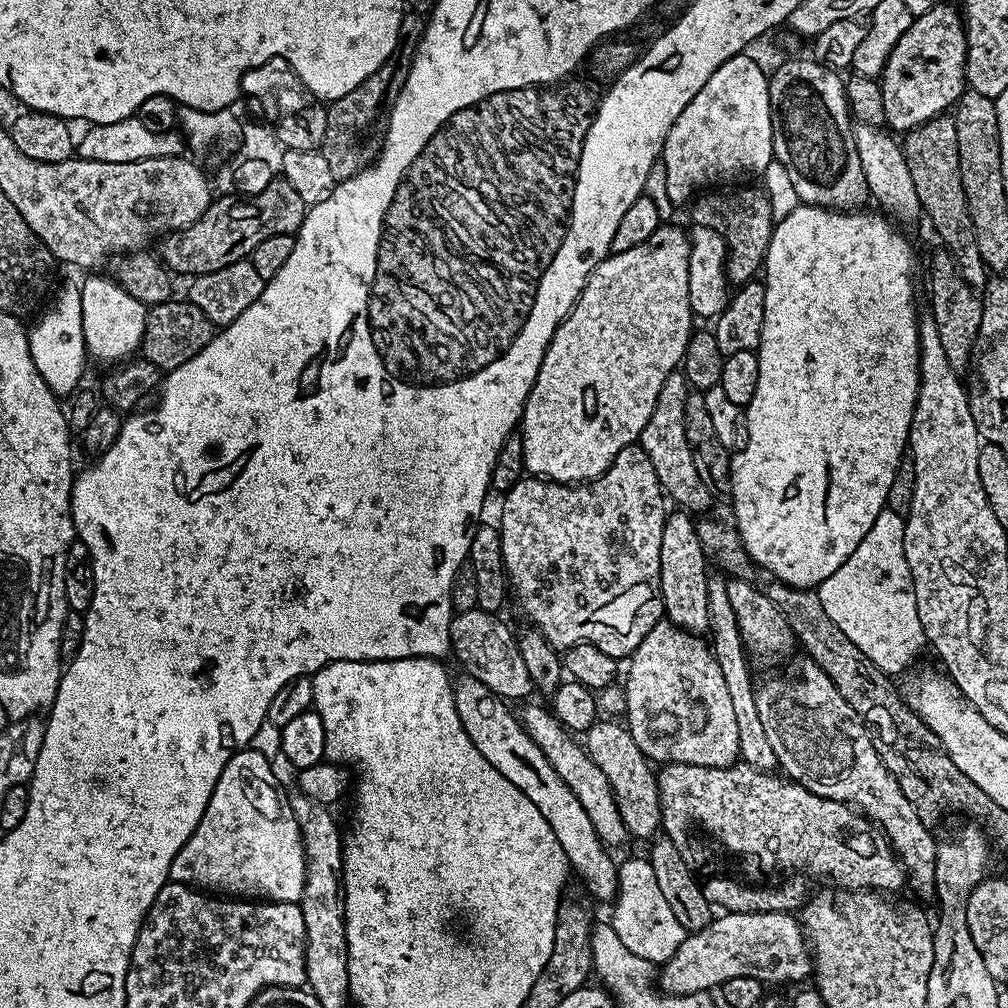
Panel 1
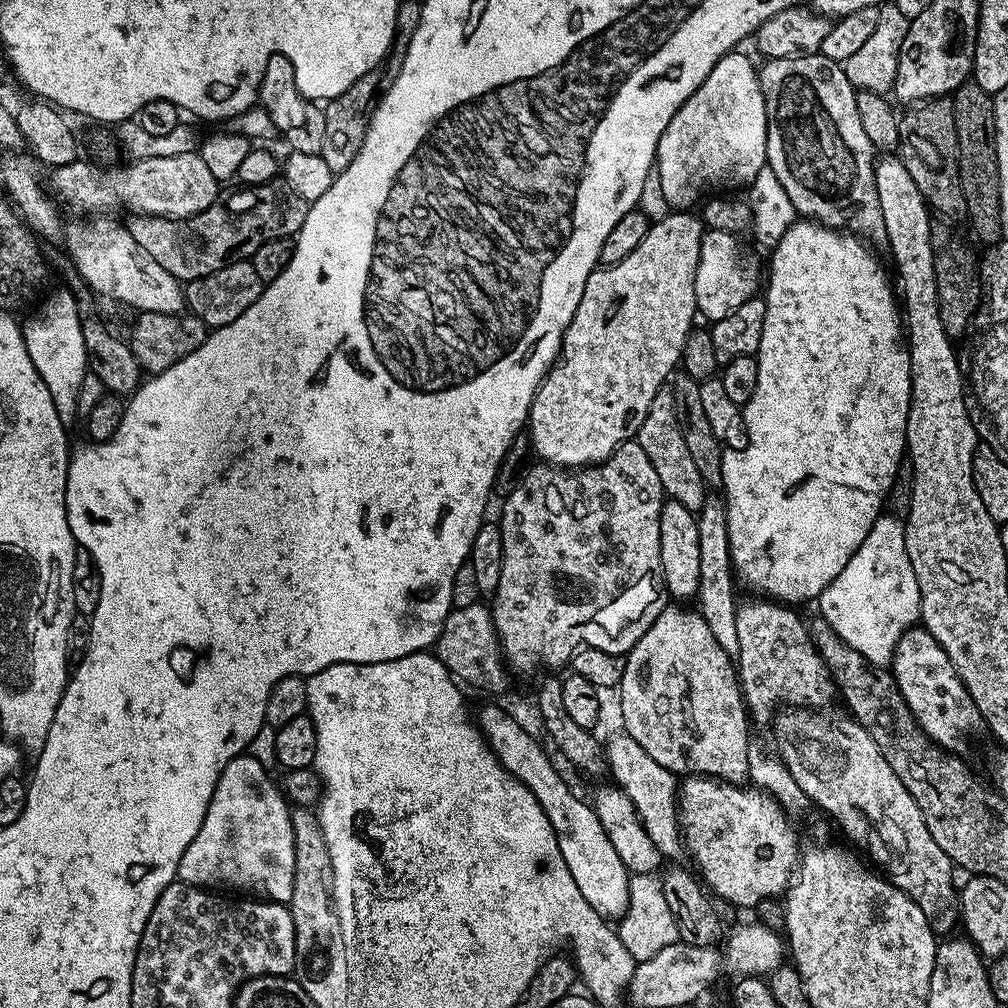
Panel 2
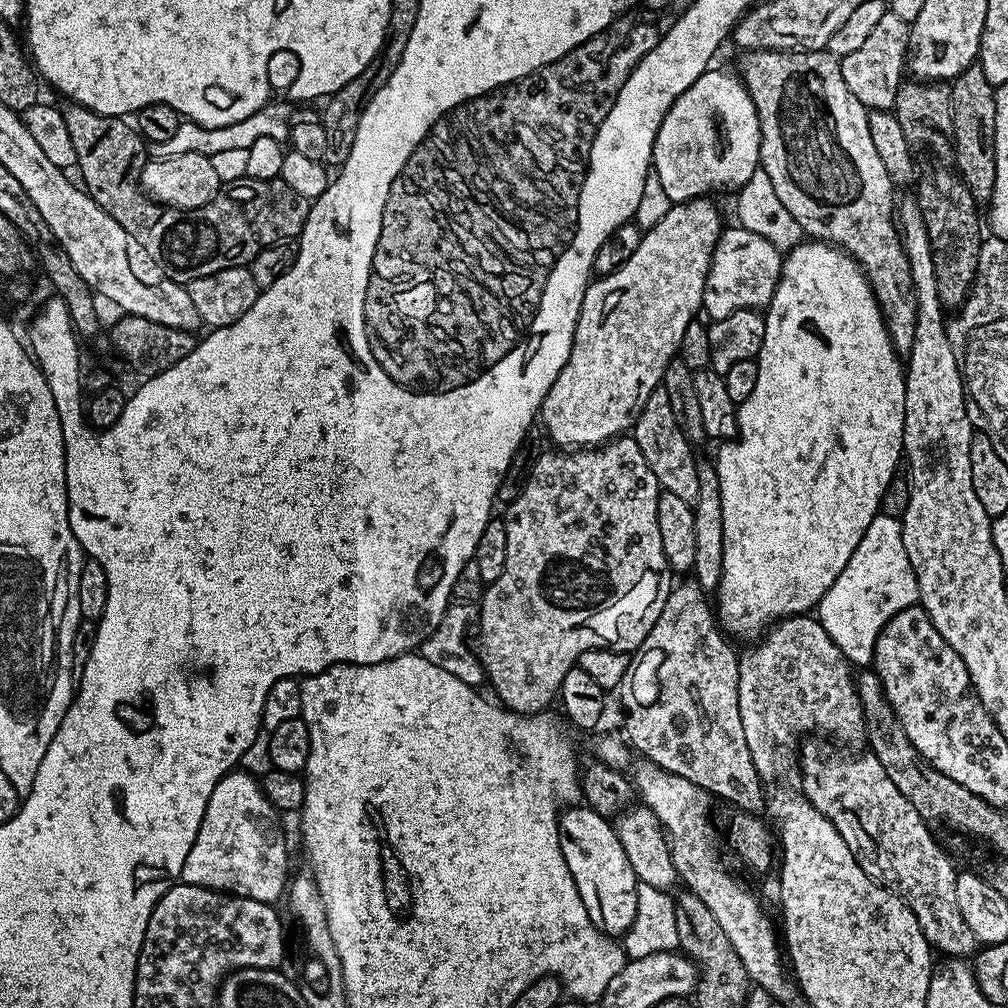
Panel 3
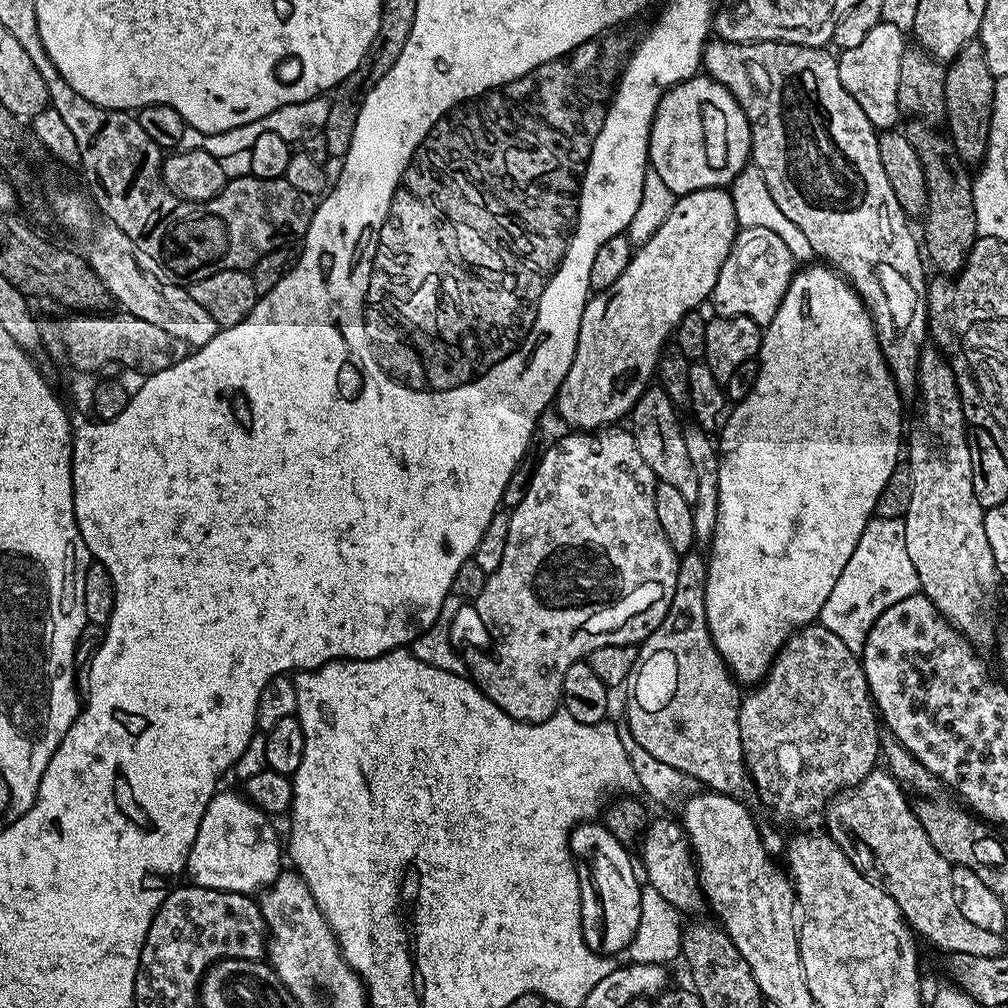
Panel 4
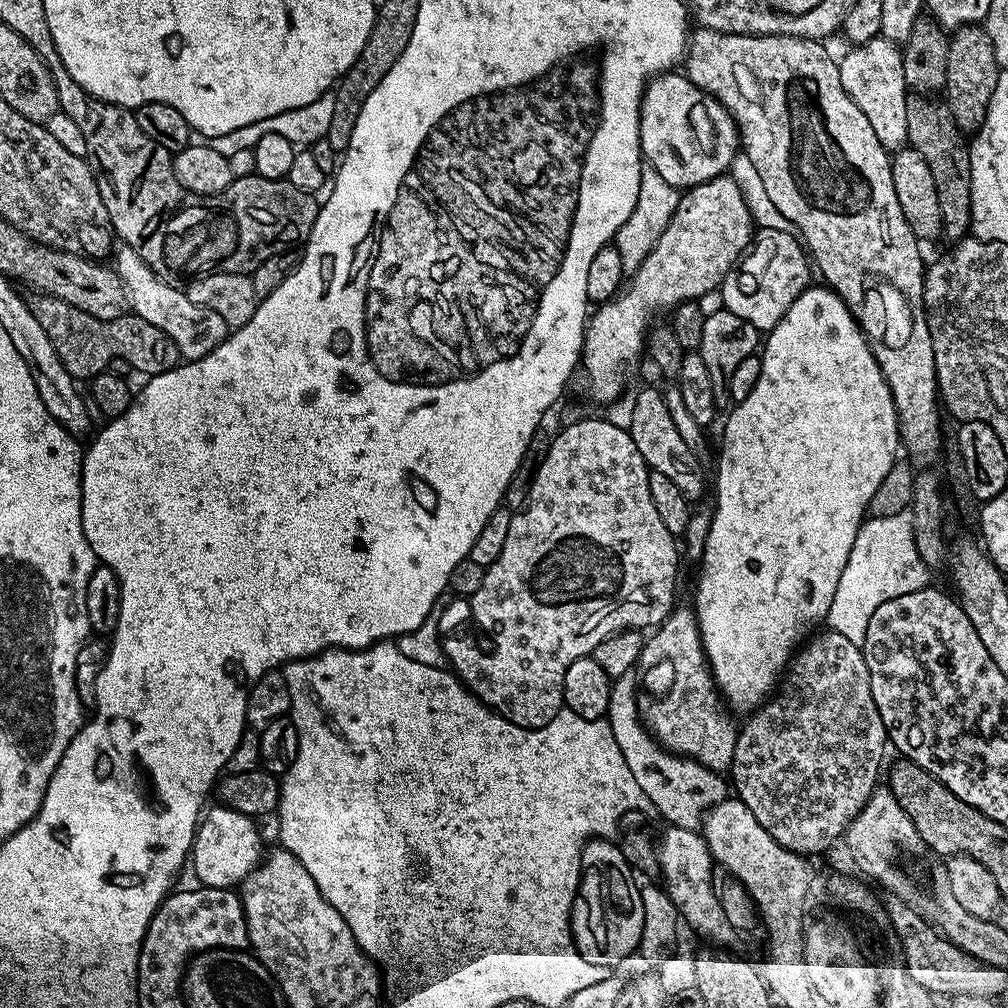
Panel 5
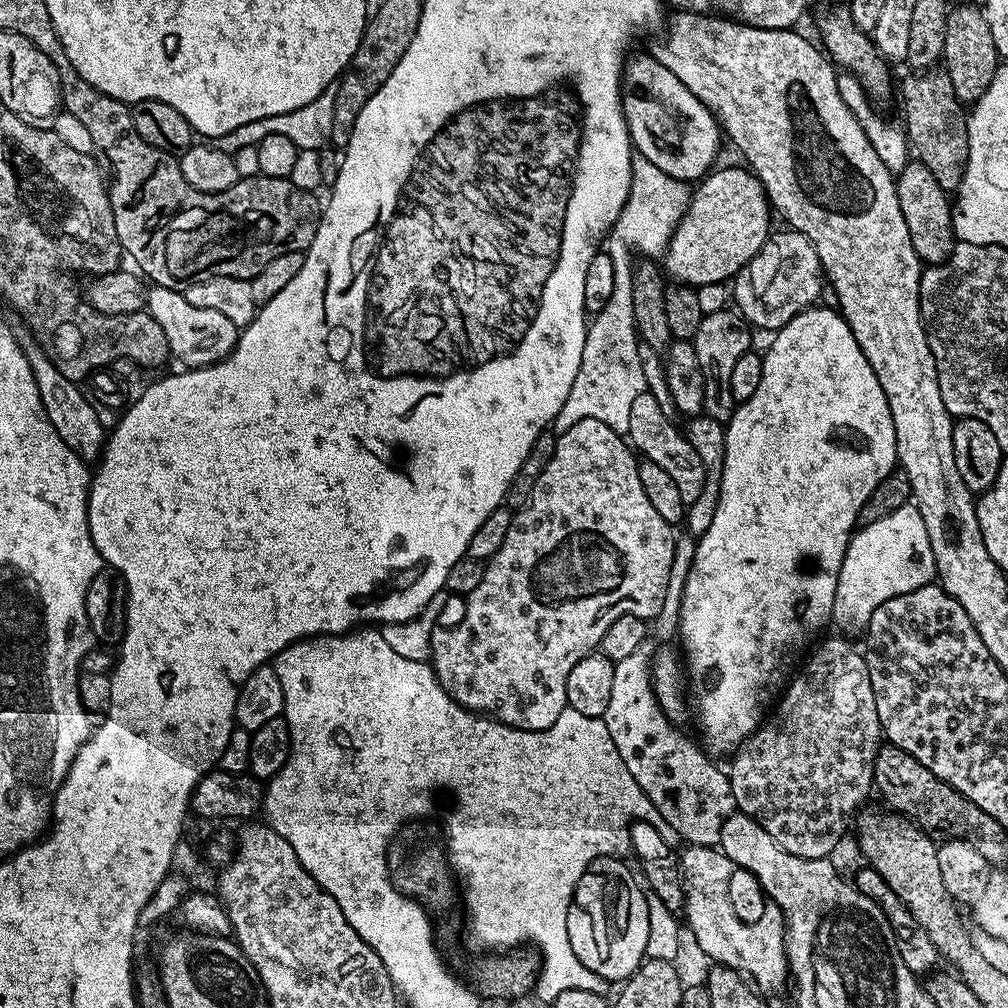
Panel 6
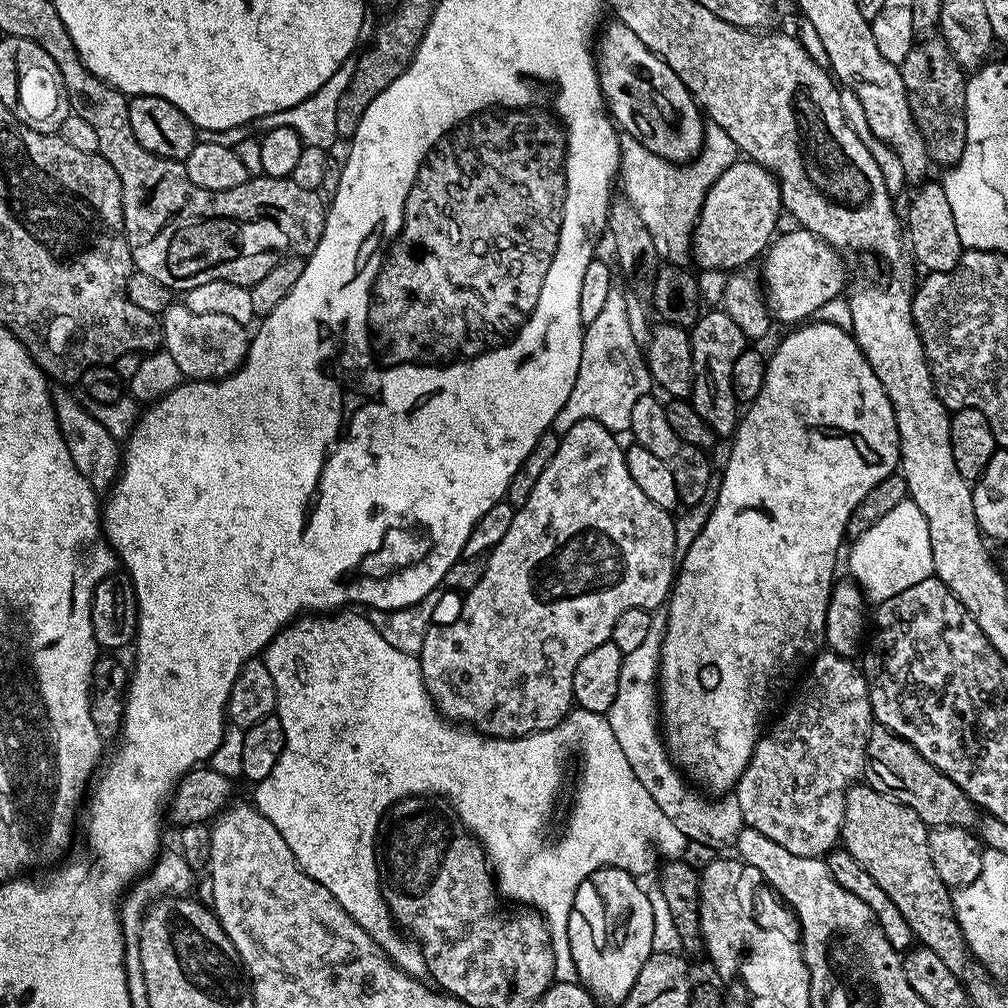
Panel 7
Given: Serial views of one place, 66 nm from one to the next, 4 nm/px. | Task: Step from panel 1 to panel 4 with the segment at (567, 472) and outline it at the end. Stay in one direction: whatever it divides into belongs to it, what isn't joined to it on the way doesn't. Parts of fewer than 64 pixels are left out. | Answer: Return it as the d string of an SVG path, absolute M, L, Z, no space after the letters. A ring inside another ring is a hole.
M727 187L694 190L679 197L673 203L666 222L658 226L652 237L639 245L632 253L632 260L622 270L618 282L606 290L589 295L588 305L582 310L582 322L578 326L578 342L570 370L562 378L562 386L556 392L554 412L561 416L572 430L599 430L615 425L627 417L638 398L653 383L660 354L673 339L678 322L688 312L711 297L714 282L718 282L718 270L726 262L738 225L734 202Z

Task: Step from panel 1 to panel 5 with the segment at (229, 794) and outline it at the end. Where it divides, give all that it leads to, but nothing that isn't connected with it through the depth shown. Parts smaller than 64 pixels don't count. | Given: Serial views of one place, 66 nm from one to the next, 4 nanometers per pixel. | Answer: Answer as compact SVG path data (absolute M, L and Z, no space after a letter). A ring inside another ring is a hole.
M225 806L218 808L209 807L203 813L202 819L197 827L196 836L192 839L192 850L190 853L190 868L196 871L196 876L201 885L206 888L232 888L239 885L250 875L261 862L260 832L256 829L257 821L251 816L238 813Z

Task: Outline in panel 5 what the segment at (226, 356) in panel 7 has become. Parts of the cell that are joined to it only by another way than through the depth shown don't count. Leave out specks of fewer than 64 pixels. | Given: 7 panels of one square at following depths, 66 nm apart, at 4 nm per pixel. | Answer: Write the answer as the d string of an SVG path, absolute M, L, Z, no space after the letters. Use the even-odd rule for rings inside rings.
M117 247L114 271L124 281L124 292L127 295L129 309L152 326L158 326L167 337L174 342L175 348L185 361L201 360L210 350L214 350L230 335L230 329L222 317L214 314L214 310L206 310L206 306L198 306L190 300L187 291L175 284L167 284L133 248Z

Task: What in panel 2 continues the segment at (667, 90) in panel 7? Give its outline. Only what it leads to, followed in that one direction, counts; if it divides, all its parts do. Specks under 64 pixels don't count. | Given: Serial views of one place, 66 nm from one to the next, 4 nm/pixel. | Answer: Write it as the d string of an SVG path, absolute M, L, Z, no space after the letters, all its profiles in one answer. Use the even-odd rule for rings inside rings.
M744 50L727 52L716 63L714 70L710 70L706 82L702 82L702 86L698 86L698 90L694 90L690 99L676 111L674 118L670 118L670 126L666 126L656 147L654 171L660 175L662 191L666 193L669 209L691 209L691 204L707 188L744 188L750 185L758 172L768 163L768 118L757 65L752 65L751 58Z

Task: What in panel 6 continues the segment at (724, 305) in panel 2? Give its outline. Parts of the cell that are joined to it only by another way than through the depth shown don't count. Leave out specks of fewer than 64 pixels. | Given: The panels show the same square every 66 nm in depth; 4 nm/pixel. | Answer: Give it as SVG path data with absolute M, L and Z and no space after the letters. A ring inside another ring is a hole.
M773 231L768 241L754 254L747 268L736 273L730 284L730 296L741 316L753 329L775 330L786 326L803 308L813 307L820 296L820 287L825 287L820 259L814 246L801 232Z

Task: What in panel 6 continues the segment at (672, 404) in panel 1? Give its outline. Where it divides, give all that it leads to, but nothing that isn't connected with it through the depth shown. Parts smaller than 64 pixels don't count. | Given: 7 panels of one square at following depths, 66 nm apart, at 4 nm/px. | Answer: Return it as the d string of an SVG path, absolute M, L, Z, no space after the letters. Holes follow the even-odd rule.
M644 391L638 394L638 399L634 401L630 409L630 430L626 433L633 449L643 459L650 462L658 462L666 474L670 474L670 479L674 481L674 486L678 486L678 494L682 494L682 502L689 506L695 502L703 488L703 466L702 459L698 458L697 451L691 446L684 436L683 431L658 406L658 402L653 398L651 392Z

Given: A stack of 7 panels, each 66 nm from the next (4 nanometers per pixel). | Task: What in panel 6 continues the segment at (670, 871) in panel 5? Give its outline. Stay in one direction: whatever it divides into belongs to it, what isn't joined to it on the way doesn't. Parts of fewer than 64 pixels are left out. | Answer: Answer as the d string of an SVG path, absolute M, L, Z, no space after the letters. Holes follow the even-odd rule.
M685 847L684 853L679 853L678 867L684 885L684 907L682 909L687 926L692 928L696 937L696 942L704 952L710 957L713 963L721 967L732 968L741 975L749 977L754 981L755 987L761 993L769 994L768 992L780 992L784 988L784 983L789 983L790 975L788 970L787 960L764 960L760 956L746 956L746 948L740 948L734 942L726 942L726 900L728 896L728 880L736 869L733 860L717 847Z

